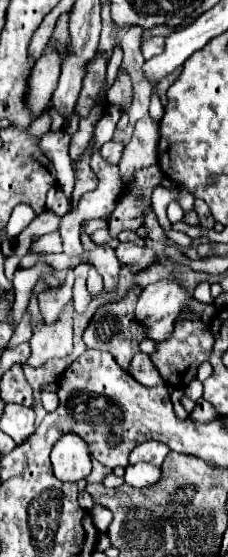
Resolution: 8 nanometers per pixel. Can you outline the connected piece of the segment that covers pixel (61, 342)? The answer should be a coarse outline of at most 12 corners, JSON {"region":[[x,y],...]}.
{"region":[[70,302],[54,324],[34,326],[30,366],[72,352]]}

